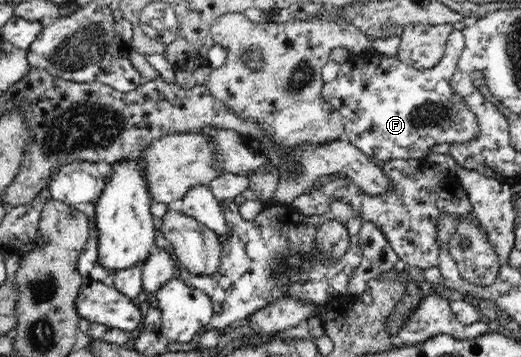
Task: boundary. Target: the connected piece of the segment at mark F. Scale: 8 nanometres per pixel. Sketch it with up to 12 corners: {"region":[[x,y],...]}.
{"region":[[460,27],[436,66],[373,49],[321,88],[369,159],[422,160],[480,124],[451,78]]}

